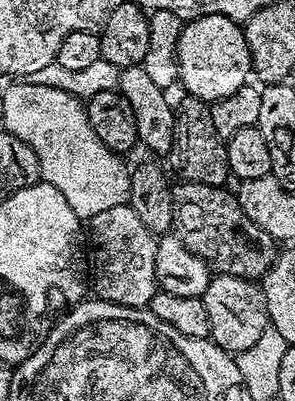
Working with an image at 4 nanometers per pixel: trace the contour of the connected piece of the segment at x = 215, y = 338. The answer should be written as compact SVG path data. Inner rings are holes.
M214 275L204 294L207 318L211 321L209 339L230 354L238 354L251 349L264 336L269 327L267 298L260 283L244 280L238 276Z

